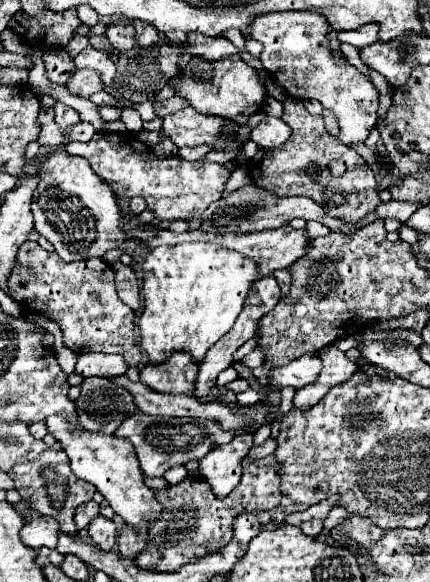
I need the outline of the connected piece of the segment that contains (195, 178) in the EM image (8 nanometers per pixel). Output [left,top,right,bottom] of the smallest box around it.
[65,131,231,231]

